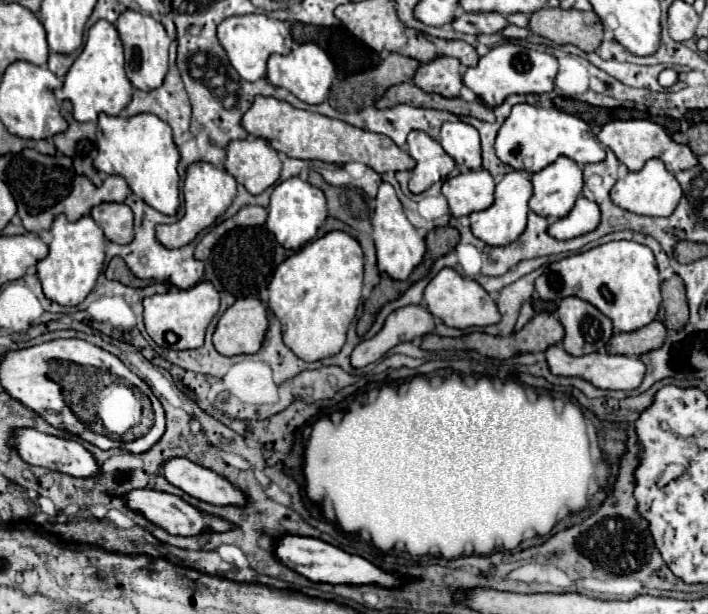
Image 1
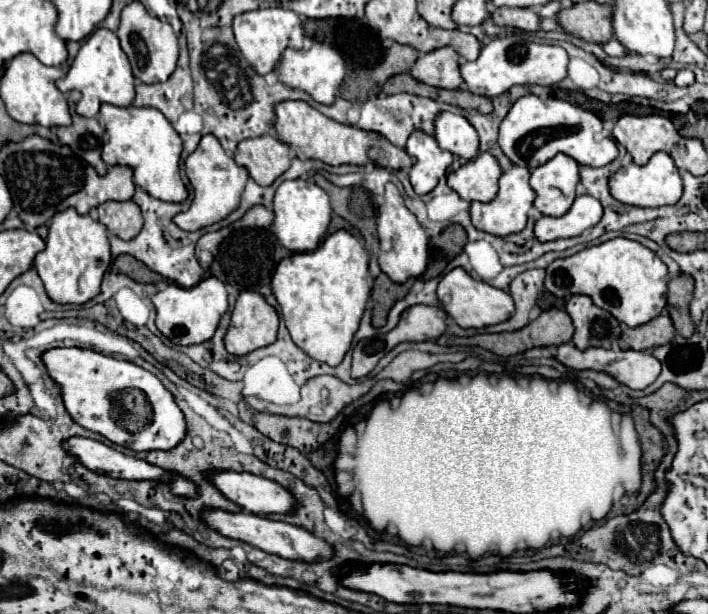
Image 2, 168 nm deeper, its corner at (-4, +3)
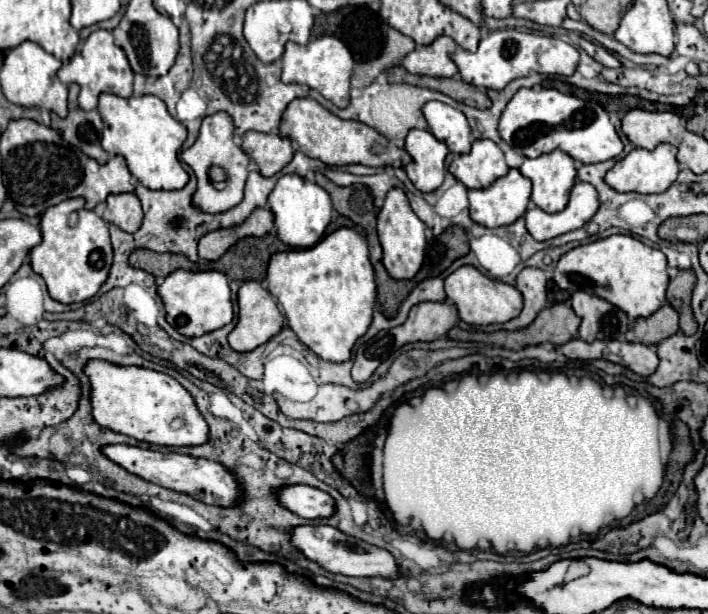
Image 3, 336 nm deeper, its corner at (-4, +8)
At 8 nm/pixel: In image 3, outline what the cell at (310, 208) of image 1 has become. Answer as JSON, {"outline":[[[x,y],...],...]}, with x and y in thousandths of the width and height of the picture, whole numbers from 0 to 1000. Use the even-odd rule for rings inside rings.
{"outline":[[[398,285],[379,318],[379,334],[390,353],[393,386],[410,402],[444,402],[455,389],[469,357],[466,318],[452,301],[432,295],[421,285]]]}

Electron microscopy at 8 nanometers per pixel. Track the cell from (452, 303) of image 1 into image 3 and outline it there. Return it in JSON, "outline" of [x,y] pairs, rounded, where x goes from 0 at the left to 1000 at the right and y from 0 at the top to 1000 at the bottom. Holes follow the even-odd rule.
{"outline":[[[650,435],[644,438],[630,458],[630,480],[633,487],[638,487],[647,500],[650,520],[664,526],[664,529],[692,529],[692,526],[715,526],[720,520],[726,520],[729,513],[734,513],[737,500],[740,500],[740,487],[734,480],[734,474],[718,461],[701,458],[686,451],[684,445],[678,445],[672,435]]]}

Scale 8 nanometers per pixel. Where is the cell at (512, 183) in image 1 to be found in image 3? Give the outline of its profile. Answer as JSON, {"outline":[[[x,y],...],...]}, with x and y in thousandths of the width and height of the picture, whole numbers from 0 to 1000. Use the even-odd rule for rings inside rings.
{"outline":[[[732,275],[701,292],[686,308],[664,308],[664,357],[684,370],[709,370],[726,363],[743,347],[751,298]]]}

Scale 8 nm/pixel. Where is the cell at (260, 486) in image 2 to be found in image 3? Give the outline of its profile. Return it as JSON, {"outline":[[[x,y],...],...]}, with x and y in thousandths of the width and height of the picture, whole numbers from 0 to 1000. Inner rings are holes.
{"outline":[[[412,790],[395,800],[395,819],[432,845],[463,845],[475,836],[475,816],[444,793]]]}

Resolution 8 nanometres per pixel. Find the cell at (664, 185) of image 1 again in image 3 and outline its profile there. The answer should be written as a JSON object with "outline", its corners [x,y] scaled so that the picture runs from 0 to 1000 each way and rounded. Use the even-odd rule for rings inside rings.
{"outline":[[[932,233],[924,246],[912,243],[893,243],[881,259],[870,262],[870,269],[856,282],[856,298],[870,311],[895,311],[895,314],[938,314],[958,288],[958,262],[955,262],[955,239],[946,233]]]}

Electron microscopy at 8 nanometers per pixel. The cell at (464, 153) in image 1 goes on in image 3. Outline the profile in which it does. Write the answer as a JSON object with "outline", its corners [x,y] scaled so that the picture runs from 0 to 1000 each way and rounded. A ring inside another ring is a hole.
{"outline":[[[605,164],[596,174],[596,184],[605,197],[607,217],[630,233],[630,239],[641,249],[661,249],[667,236],[667,217],[664,204],[653,181],[621,168],[621,164]]]}

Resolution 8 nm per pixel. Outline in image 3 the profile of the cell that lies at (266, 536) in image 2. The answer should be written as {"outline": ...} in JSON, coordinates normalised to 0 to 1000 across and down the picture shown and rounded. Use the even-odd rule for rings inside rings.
{"outline":[[[466,855],[418,858],[412,865],[412,884],[435,910],[446,914],[449,920],[455,920],[458,927],[463,927],[469,933],[500,936],[500,940],[537,940],[537,943],[562,943],[568,936],[568,927],[551,897],[523,888],[517,881],[508,881],[503,875],[494,875]]]}

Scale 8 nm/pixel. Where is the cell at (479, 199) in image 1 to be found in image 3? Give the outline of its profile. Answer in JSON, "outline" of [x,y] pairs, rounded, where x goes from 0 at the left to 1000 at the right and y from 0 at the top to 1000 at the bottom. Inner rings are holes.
{"outline":[[[672,226],[664,249],[647,252],[636,265],[636,282],[661,308],[692,305],[701,292],[712,288],[718,275],[709,243],[692,226]]]}

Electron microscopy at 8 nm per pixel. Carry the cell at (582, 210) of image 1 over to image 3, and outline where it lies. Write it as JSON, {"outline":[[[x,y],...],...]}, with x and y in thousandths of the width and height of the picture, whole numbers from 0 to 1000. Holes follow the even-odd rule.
{"outline":[[[819,295],[808,305],[805,327],[797,344],[766,347],[766,340],[754,337],[743,344],[740,357],[743,373],[757,393],[774,393],[780,386],[819,373],[836,357],[842,344],[845,344],[845,311],[833,298]]]}

